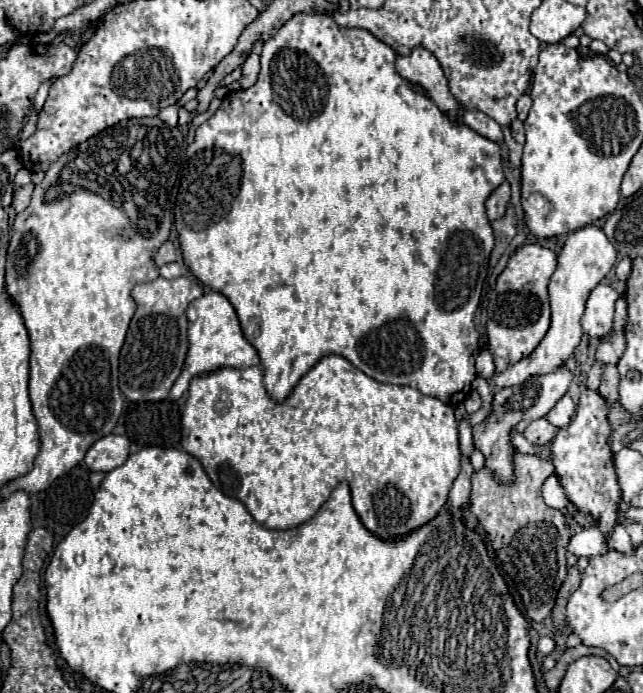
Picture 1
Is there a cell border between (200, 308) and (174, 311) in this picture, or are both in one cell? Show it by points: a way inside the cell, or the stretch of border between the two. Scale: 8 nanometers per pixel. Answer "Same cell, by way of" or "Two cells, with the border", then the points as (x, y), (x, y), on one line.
Two cells, with the border (170, 391), (179, 375), (183, 372), (187, 353), (189, 352), (189, 322), (186, 316), (189, 303), (195, 299), (200, 299), (204, 295), (205, 289)

